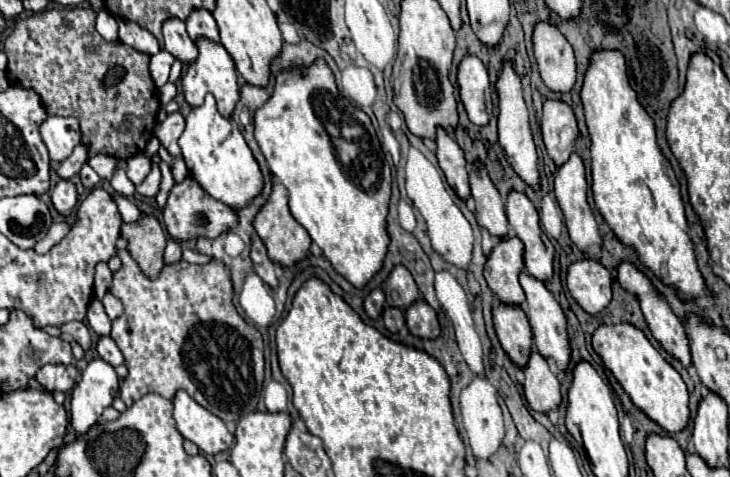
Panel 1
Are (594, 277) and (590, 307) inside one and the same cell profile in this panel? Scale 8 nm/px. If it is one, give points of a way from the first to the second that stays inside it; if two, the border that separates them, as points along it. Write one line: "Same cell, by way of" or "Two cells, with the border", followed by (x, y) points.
Same cell, by way of (593, 292)

